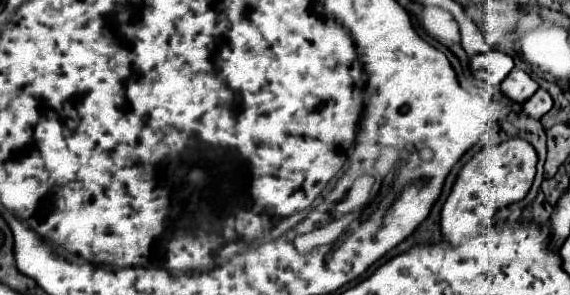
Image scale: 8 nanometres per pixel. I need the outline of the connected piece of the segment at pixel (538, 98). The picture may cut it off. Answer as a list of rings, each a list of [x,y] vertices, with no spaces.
[[[538,88],[532,98],[524,102],[524,112],[532,118],[542,118],[552,108],[552,98],[544,88]]]

